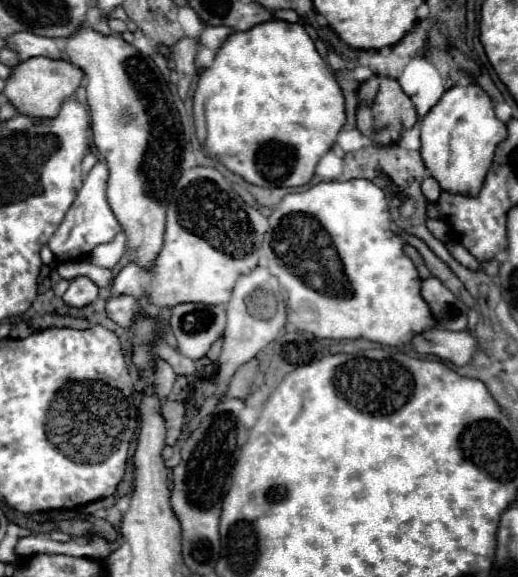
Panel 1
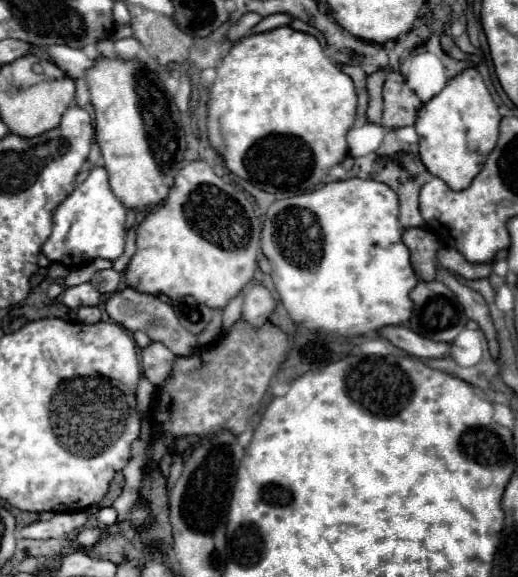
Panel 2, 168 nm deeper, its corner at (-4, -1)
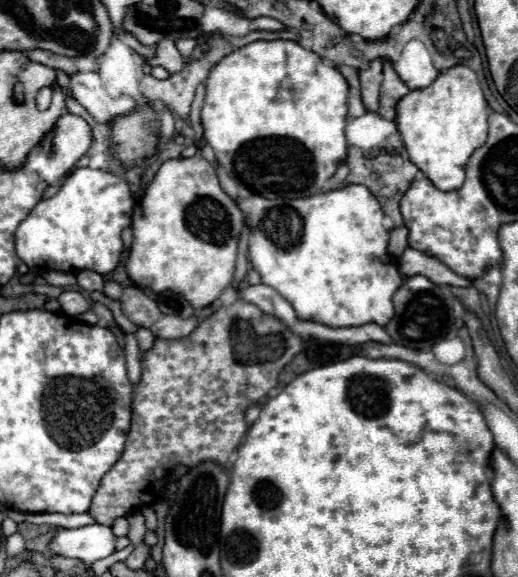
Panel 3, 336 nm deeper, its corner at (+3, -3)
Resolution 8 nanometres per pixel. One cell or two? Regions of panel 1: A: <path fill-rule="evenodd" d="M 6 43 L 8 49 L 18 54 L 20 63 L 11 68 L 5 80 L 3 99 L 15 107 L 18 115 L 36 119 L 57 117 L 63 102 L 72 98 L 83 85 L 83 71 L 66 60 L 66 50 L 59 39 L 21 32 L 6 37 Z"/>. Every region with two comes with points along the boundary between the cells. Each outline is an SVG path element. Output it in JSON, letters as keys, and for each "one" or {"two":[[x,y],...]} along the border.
{"A":{"two":[[65,60],[37,55],[20,61]]}}

